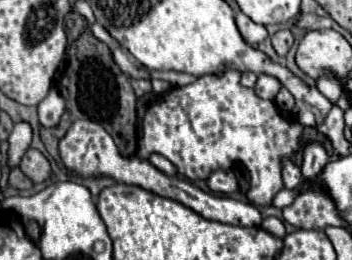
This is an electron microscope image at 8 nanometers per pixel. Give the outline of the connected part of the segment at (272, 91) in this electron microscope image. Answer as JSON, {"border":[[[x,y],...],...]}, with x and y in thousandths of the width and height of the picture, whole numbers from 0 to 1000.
{"border":[[[736,288],[730,304],[730,327],[724,327],[724,358],[741,373],[741,381],[781,381],[781,365],[793,358],[798,342],[798,319],[770,296],[770,288]]]}

